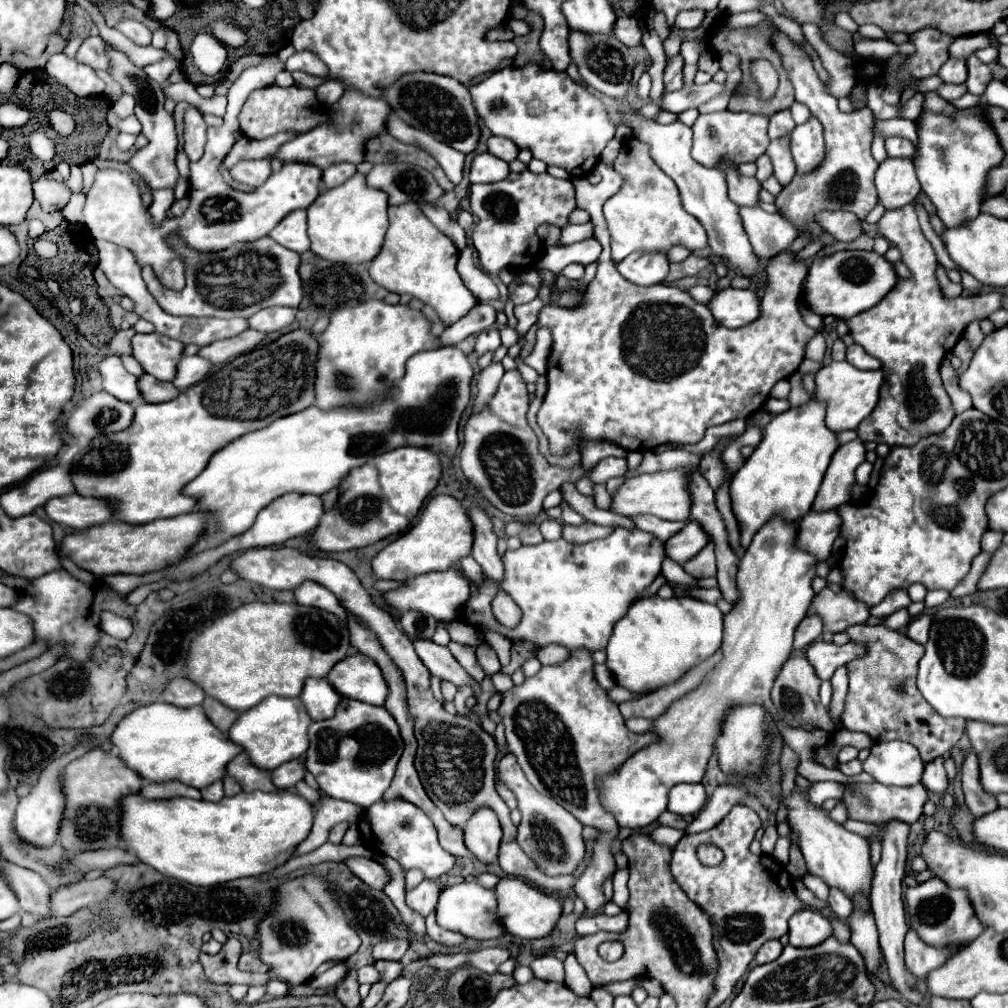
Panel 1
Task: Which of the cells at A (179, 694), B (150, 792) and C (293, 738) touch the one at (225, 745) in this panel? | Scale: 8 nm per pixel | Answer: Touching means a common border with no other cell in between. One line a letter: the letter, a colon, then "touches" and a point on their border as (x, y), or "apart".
A: touches (178, 706)
B: touches (174, 781)
C: touches (235, 743)

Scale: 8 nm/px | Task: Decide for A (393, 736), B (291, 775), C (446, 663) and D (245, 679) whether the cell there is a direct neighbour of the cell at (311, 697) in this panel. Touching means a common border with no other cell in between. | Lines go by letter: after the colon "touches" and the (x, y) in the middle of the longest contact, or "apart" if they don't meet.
A: touches (332, 716)
B: apart
C: apart
D: touches (304, 682)

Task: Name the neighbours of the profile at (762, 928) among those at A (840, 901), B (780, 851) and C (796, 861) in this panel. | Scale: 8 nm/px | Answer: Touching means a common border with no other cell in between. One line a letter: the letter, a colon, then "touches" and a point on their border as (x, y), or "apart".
A: touches (833, 911)
B: touches (776, 860)
C: touches (788, 872)

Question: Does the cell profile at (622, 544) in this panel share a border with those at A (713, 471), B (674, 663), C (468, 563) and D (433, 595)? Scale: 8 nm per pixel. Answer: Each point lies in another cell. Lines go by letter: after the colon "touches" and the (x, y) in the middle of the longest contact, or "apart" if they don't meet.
A: apart
B: touches (618, 620)
C: touches (474, 582)
D: touches (466, 600)

